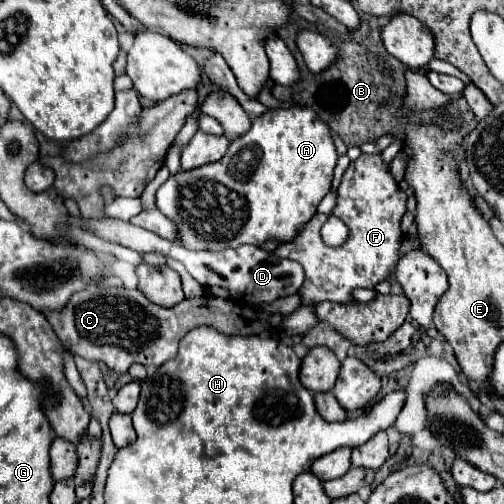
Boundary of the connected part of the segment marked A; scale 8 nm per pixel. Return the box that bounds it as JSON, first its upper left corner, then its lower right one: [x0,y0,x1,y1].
[157,105,337,251]

